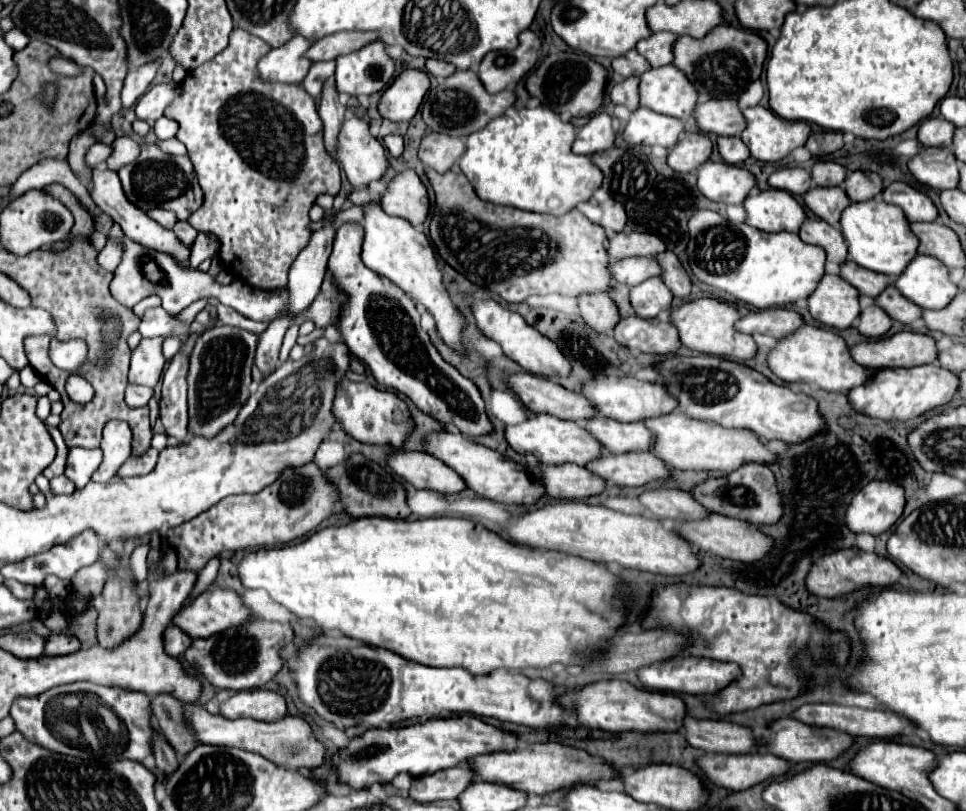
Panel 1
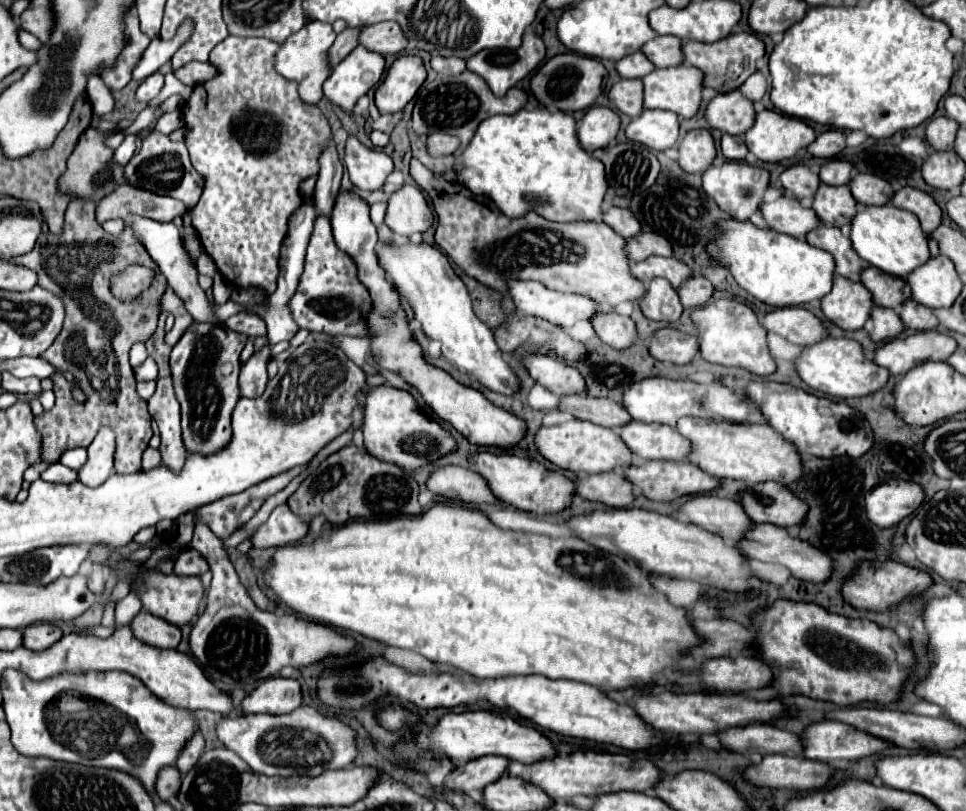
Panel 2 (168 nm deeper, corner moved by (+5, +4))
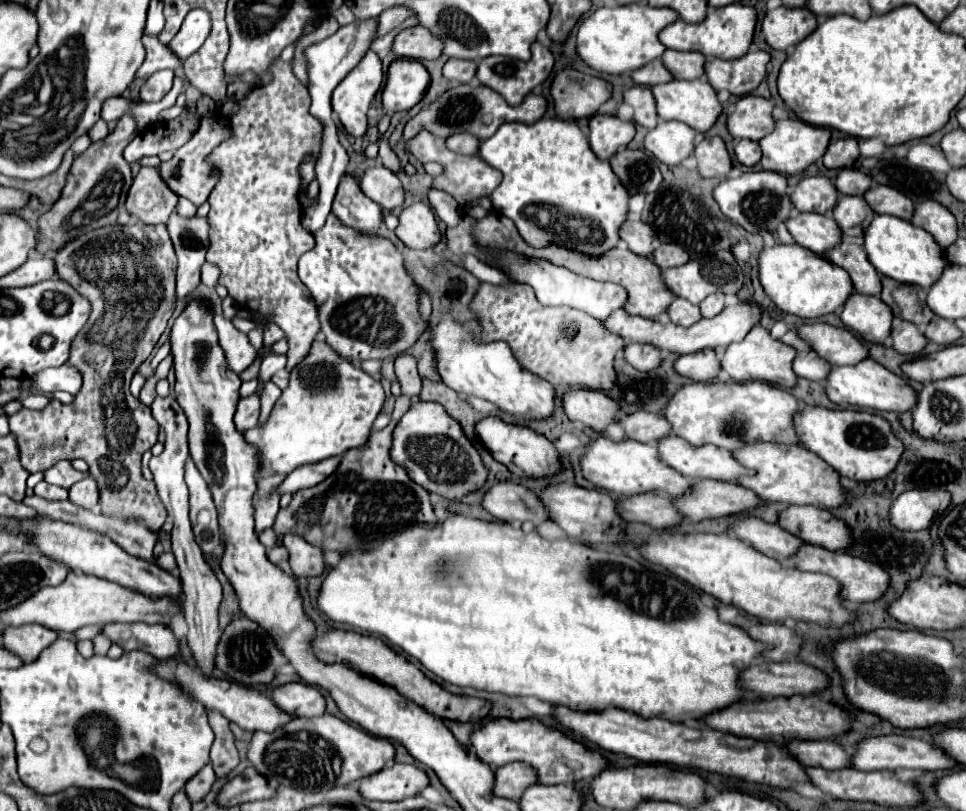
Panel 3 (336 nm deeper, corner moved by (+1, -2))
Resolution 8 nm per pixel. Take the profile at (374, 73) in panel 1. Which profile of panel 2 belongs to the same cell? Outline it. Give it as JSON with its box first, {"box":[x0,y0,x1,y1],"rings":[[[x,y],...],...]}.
{"box":[324,46,384,114],"rings":[[[358,46],[344,58],[324,82],[324,96],[338,104],[346,114],[352,114],[360,96],[376,86],[384,72],[384,58],[368,48]]]}

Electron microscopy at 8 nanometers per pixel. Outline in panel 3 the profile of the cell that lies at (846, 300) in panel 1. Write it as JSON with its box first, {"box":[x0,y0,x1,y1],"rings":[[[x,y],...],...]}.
{"box":[840,292,892,344],"rings":[[[852,292],[844,302],[840,320],[860,340],[872,344],[884,344],[890,332],[892,310],[876,296]]]}

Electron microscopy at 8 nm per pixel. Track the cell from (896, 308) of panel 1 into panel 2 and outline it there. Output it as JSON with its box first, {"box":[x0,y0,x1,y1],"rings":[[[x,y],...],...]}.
{"box":[900,300,938,332],"rings":[[[906,300],[906,304],[900,310],[900,318],[904,320],[904,324],[912,330],[918,332],[926,332],[926,330],[934,330],[938,328],[938,318],[932,314],[930,308],[914,302],[914,300]]]}

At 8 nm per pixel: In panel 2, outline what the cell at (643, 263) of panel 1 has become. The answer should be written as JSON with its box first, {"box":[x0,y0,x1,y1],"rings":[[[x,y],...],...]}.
{"box":[632,256,694,288],"rings":[[[652,256],[644,262],[632,264],[632,274],[640,278],[642,282],[650,282],[652,278],[666,278],[674,288],[682,286],[694,272],[690,266],[678,258],[662,258],[662,256]]]}

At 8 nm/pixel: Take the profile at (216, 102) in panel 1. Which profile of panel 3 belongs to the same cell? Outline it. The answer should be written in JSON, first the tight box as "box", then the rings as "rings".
{"box":[206,56,324,370],"rings":[[[276,56],[268,72],[272,80],[268,84],[260,84],[248,92],[244,100],[238,100],[238,110],[228,116],[230,120],[230,138],[224,140],[220,146],[212,150],[208,156],[208,164],[218,170],[218,184],[214,186],[208,204],[208,226],[210,226],[210,248],[206,260],[220,268],[218,284],[228,288],[228,294],[248,310],[272,312],[276,316],[276,324],[284,330],[288,340],[288,364],[286,368],[292,370],[306,354],[320,330],[316,322],[316,304],[312,304],[312,296],[308,296],[308,288],[300,282],[296,274],[298,258],[314,246],[314,236],[306,232],[300,224],[302,208],[298,200],[300,190],[300,164],[306,156],[318,160],[322,148],[324,126],[310,116],[308,106],[308,90],[306,86],[294,76],[292,64],[284,62]]]}

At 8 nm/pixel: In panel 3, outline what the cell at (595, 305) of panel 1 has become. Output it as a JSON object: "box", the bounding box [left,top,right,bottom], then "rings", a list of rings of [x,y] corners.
{"box":[624,342,662,372],"rings":[[[634,342],[634,344],[626,344],[624,346],[624,358],[628,364],[632,364],[634,368],[642,370],[642,372],[648,372],[652,368],[656,368],[662,360],[660,356],[660,350],[652,344],[640,344],[640,342]]]}

